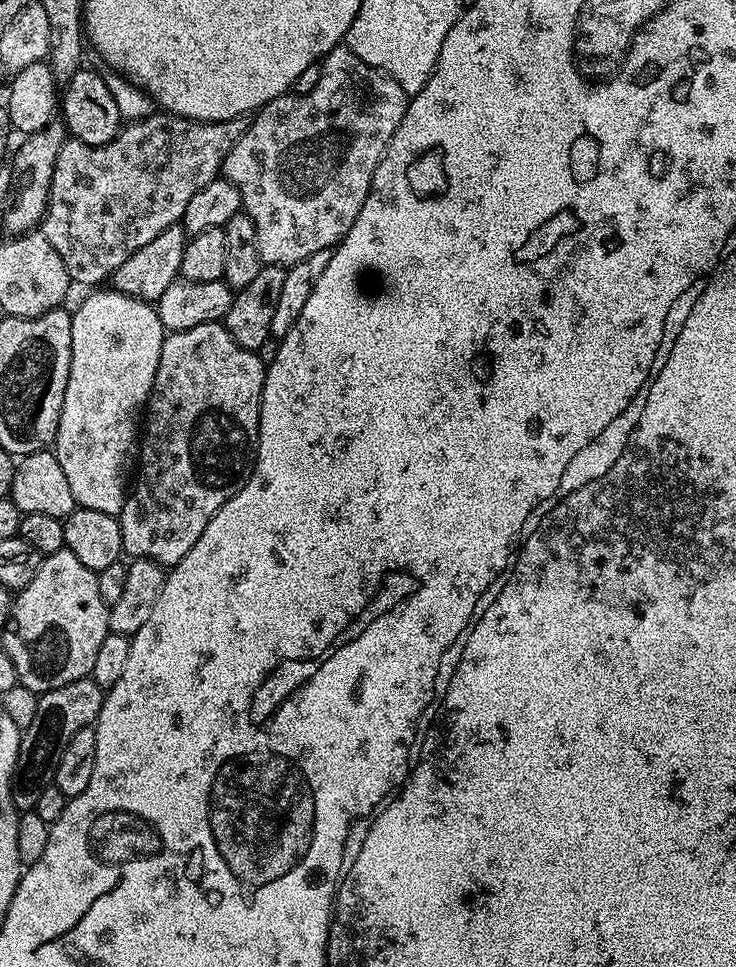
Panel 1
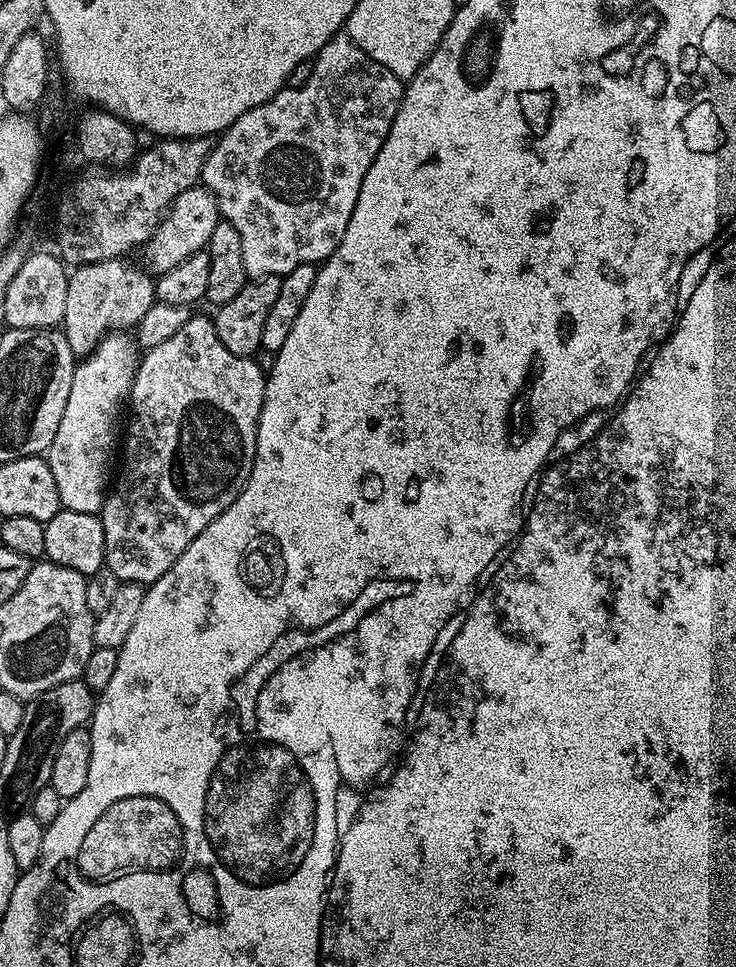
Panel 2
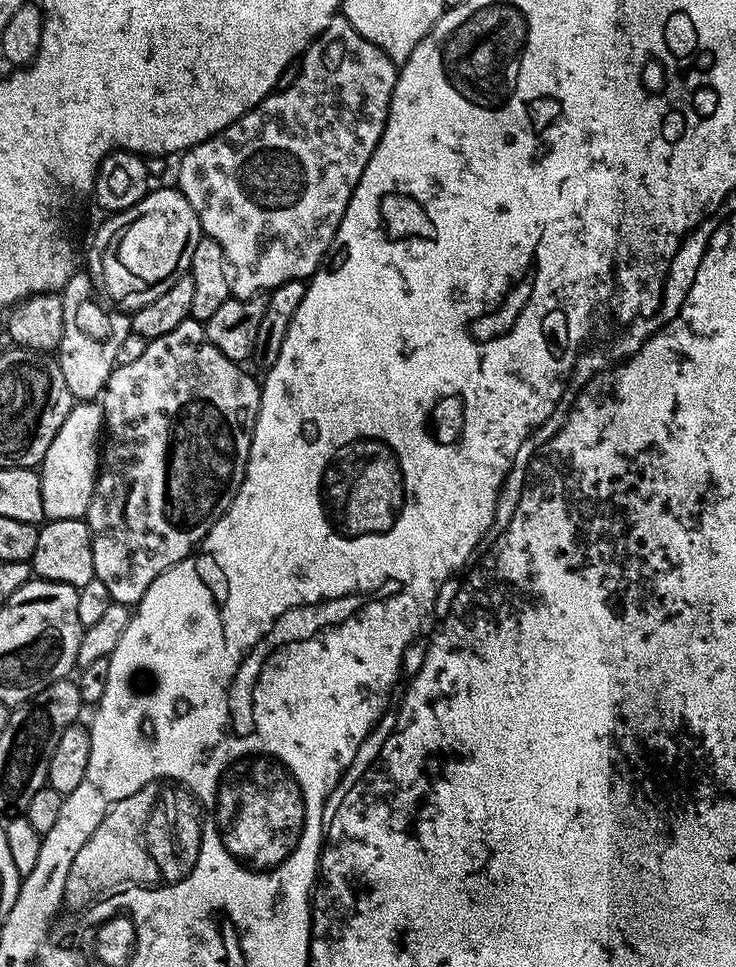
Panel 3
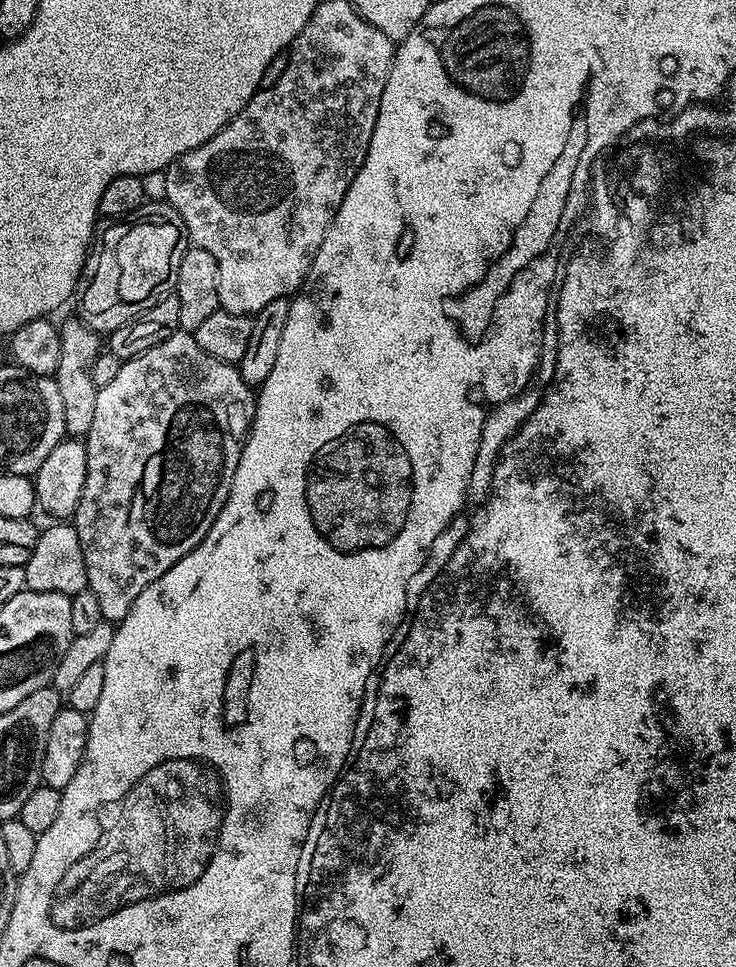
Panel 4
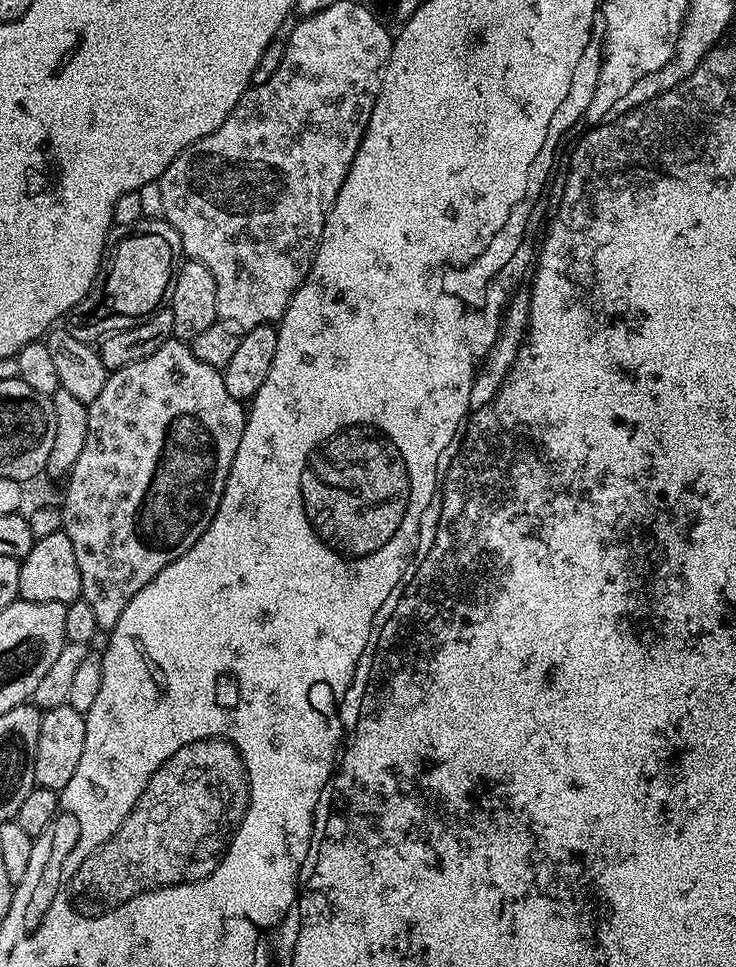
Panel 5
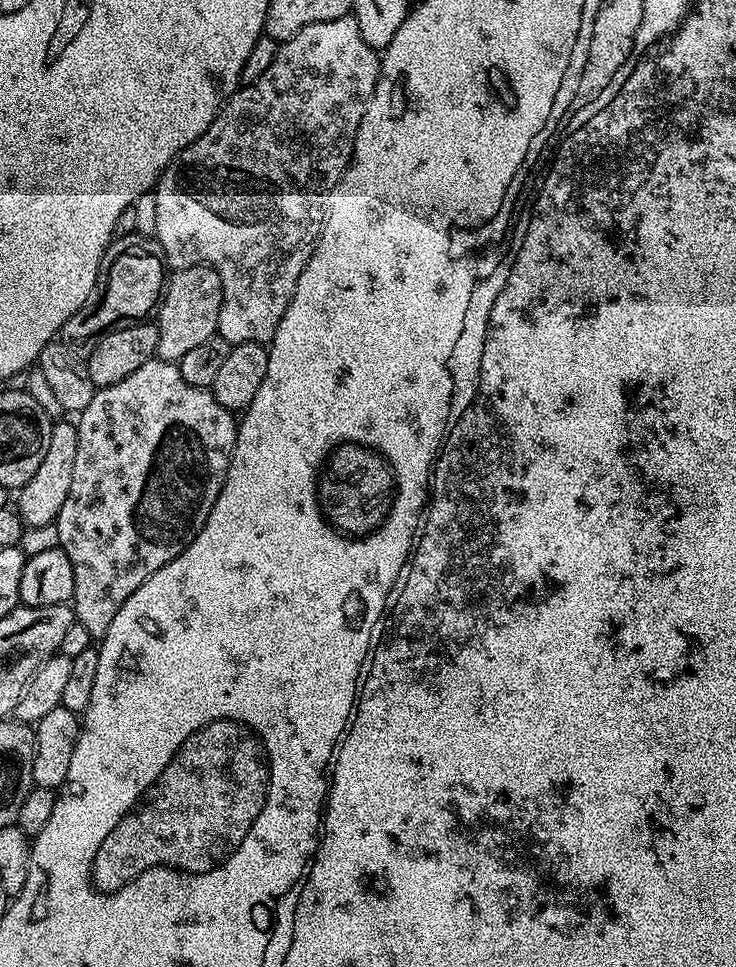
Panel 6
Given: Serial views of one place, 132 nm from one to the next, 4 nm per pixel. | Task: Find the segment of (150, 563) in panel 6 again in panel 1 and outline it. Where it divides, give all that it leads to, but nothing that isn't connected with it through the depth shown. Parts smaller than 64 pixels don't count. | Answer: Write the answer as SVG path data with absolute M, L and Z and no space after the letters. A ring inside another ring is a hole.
M223 323L203 324L194 326L194 330L182 330L181 332L169 332L162 342L162 354L158 358L158 370L154 374L152 383L152 393L148 395L146 411L148 417L142 420L142 432L144 428L144 437L140 440L140 464L138 471L134 476L134 483L130 491L124 497L124 505L118 517L120 529L122 530L122 546L124 552L129 557L137 560L153 560L155 564L161 566L171 566L177 564L186 554L190 554L190 546L202 538L202 530L206 530L206 522L218 514L218 510L250 478L252 468L256 464L256 443L260 440L260 403L262 402L262 390L264 389L264 374L266 371L265 361L255 352L246 350L230 338L230 334L224 329Z

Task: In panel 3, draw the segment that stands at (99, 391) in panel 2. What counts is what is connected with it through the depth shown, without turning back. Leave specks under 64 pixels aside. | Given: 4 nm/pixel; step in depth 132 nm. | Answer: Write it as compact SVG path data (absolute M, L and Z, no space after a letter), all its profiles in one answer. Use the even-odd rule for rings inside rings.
M96 402L73 403L66 422L58 426L50 450L38 465L42 486L42 510L48 520L83 520L87 517L90 498L94 494L96 473L100 470L104 409Z

